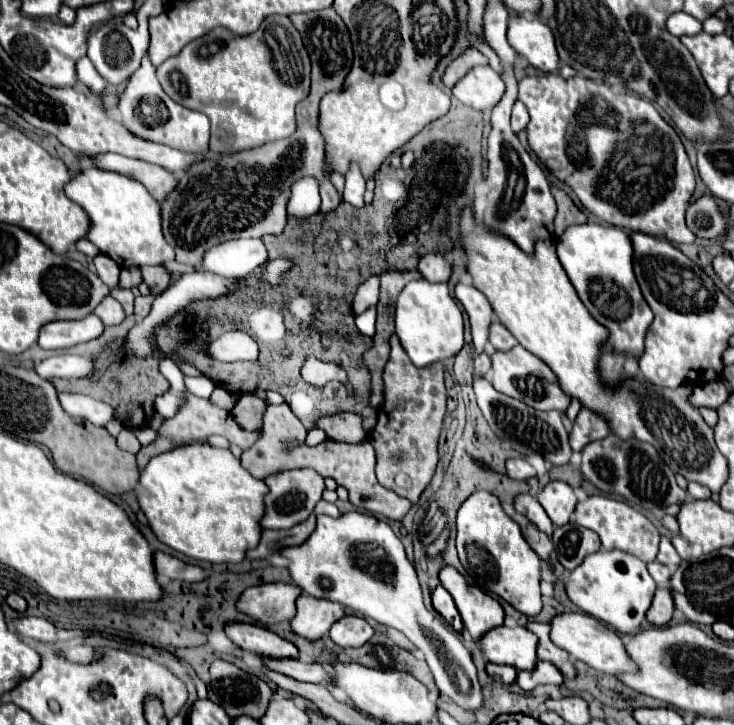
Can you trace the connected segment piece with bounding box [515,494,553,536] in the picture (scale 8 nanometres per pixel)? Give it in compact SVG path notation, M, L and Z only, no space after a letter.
M519 494L515 498L515 510L525 514L541 532L545 532L547 536L553 534L553 522L549 520L549 516L545 514L545 510L539 506L539 502L529 496L529 494Z

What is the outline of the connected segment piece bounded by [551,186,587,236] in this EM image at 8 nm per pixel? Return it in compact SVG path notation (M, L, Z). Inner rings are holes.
M551 186L551 192L553 192L555 202L557 202L557 216L555 216L555 234L557 234L557 236L561 236L567 226L587 222L587 214L583 214L583 212L575 206L575 202L571 200L571 196L569 196L567 192L563 192L563 190L557 188L557 186Z

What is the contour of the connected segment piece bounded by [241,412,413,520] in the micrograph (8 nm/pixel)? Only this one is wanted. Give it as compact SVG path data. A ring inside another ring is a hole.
M273 412L273 416L267 416L267 424L262 425L262 429L264 431L262 437L255 442L255 446L245 450L241 456L241 464L245 466L245 470L249 470L251 476L263 480L269 474L289 470L289 468L313 468L323 478L329 476L339 486L347 488L349 502L359 510L365 510L371 514L381 514L383 518L389 518L389 520L401 520L409 512L409 508L413 506L411 500L395 494L389 488L383 488L377 482L377 478L375 478L375 452L373 452L373 446L369 442L345 444L345 442L325 440L323 444L309 448L305 444L307 429L298 418L291 416L291 412L289 412L289 418L283 412ZM271 426L273 426L273 430L267 430ZM289 442L299 442L299 446L289 446Z

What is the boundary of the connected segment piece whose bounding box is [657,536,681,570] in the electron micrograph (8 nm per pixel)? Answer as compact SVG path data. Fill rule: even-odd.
M665 536L661 538L661 546L659 546L659 554L657 554L657 562L665 564L665 566L669 566L671 570L675 570L675 568L681 564L679 554L675 552L673 544L671 544L671 542L669 542Z

